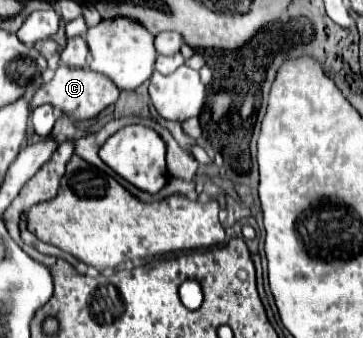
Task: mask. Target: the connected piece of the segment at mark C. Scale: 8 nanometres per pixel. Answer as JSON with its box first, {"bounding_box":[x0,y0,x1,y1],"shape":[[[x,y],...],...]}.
{"bounding_box":[31,52,119,122],"shape":[[[91,52],[87,56],[87,66],[83,68],[69,68],[65,64],[61,64],[53,78],[49,82],[45,82],[37,94],[31,98],[31,108],[37,108],[39,104],[53,104],[53,108],[65,116],[69,116],[71,120],[83,122],[83,120],[91,120],[95,118],[101,110],[105,110],[107,106],[115,104],[119,98],[119,88],[113,84],[111,78],[107,78],[105,74],[93,72],[89,68],[91,62]]]}

